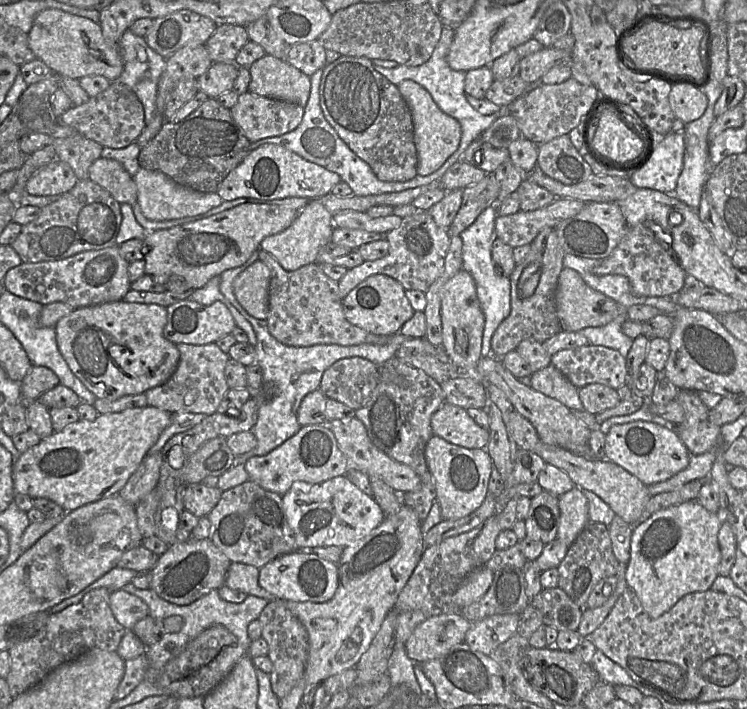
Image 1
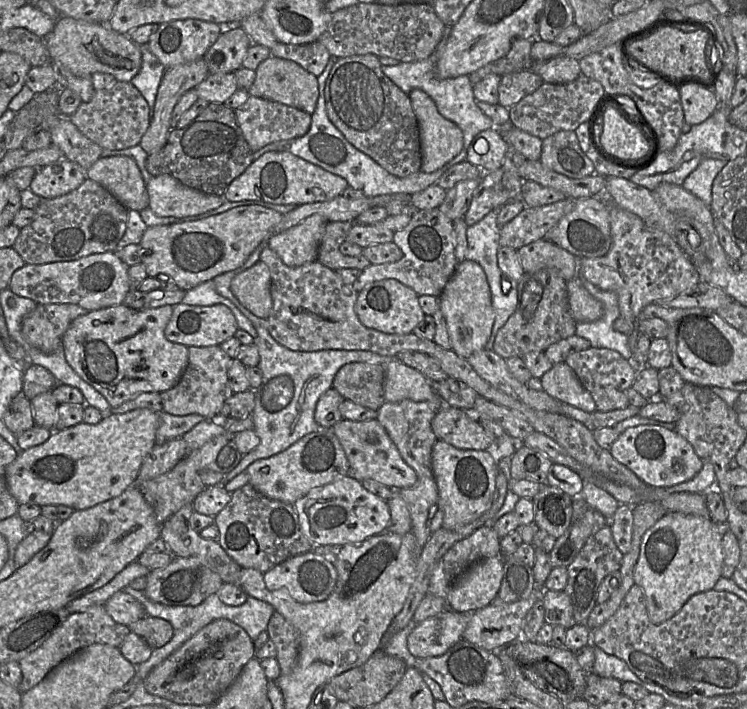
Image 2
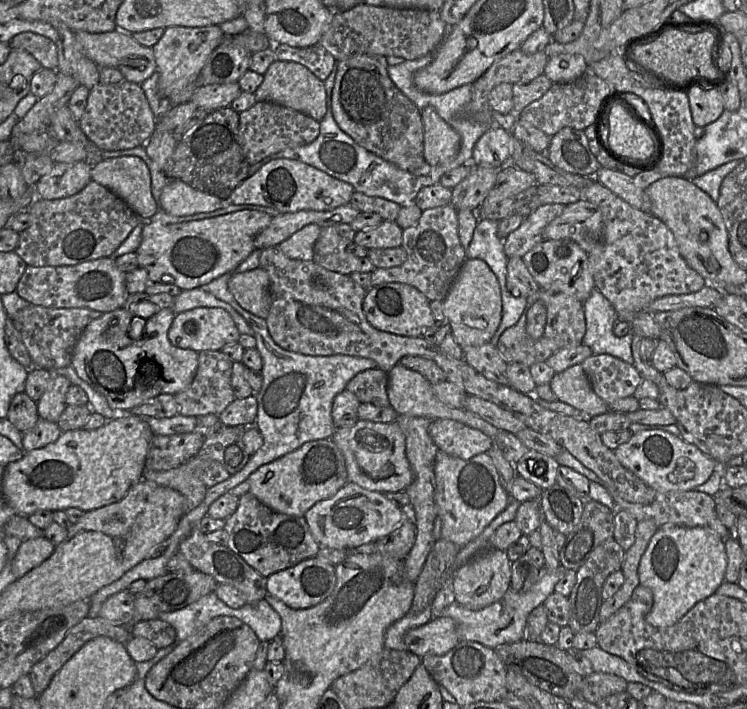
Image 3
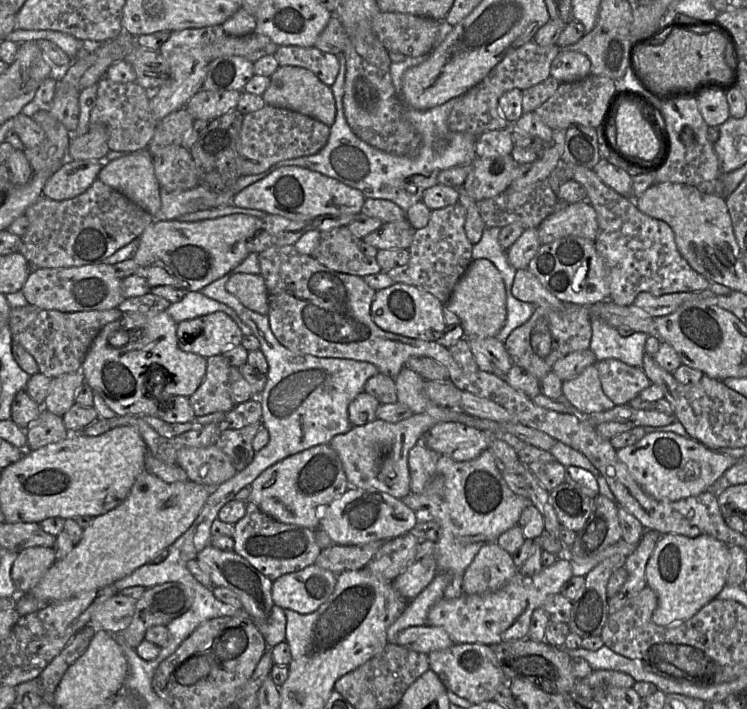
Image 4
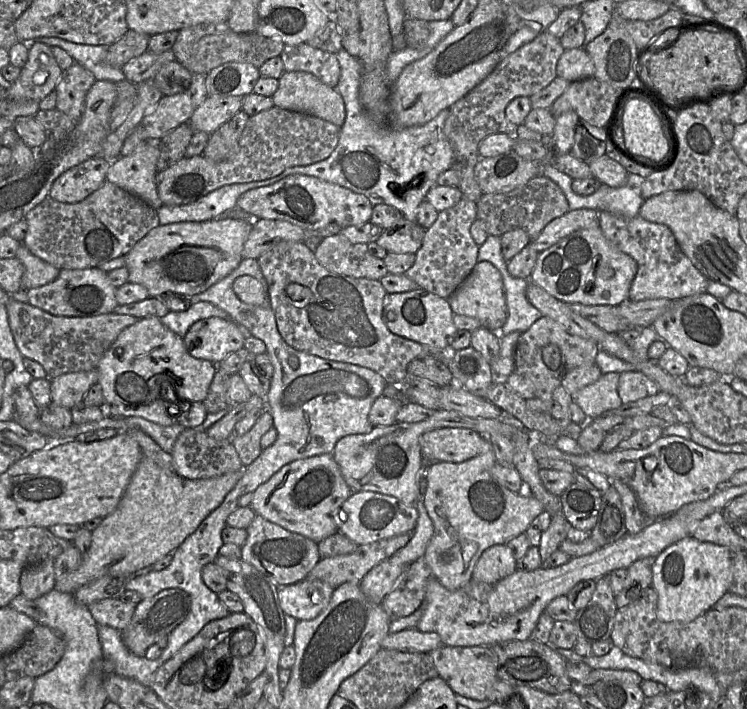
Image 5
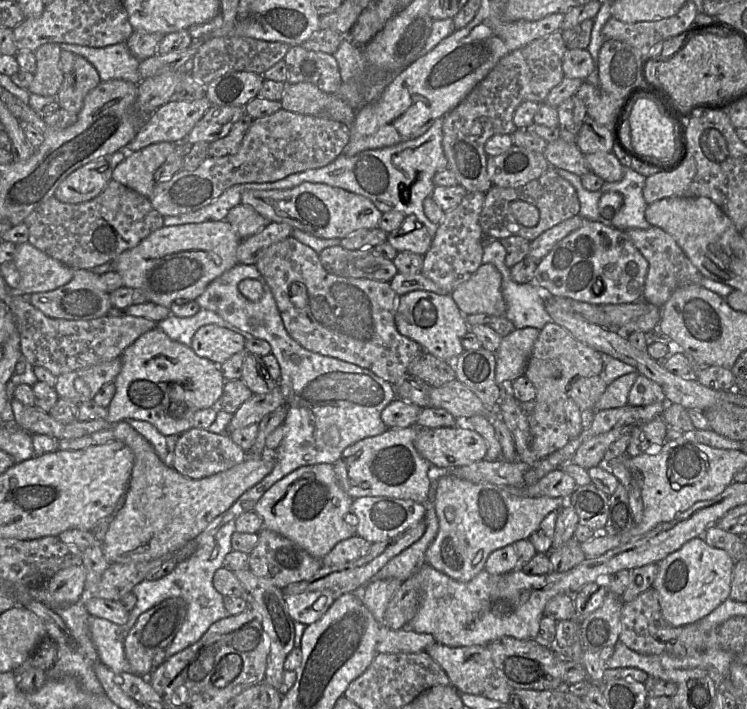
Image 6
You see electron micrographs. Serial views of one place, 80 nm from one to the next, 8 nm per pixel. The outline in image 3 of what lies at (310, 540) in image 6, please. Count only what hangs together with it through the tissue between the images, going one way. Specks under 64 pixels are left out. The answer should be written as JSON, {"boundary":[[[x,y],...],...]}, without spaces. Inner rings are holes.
{"boundary":[[[331,438],[304,443],[298,449],[259,467],[248,478],[250,491],[261,503],[273,511],[296,517],[305,513],[316,503],[333,497],[347,482],[344,457]]]}

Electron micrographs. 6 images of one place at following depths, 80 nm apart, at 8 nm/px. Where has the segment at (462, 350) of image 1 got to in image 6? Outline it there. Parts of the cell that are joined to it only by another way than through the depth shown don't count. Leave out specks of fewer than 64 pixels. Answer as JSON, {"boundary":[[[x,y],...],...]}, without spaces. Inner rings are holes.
{"boundary":[[[482,263],[475,273],[451,293],[463,315],[505,315],[502,275],[498,269]]]}

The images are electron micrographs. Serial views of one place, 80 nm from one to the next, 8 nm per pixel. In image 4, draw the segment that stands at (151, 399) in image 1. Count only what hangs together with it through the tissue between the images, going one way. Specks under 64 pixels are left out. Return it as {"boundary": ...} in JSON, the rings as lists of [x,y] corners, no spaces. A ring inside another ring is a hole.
{"boundary":[[[223,355],[206,358],[205,377],[197,390],[189,397],[189,403],[196,416],[214,412],[228,412],[234,406],[231,397],[231,365]]]}

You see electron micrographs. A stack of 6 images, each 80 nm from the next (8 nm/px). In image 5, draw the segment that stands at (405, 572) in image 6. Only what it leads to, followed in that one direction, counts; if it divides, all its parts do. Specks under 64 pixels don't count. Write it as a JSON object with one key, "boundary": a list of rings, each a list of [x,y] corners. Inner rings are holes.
{"boundary":[[[419,499],[415,506],[419,516],[416,526],[412,531],[412,538],[405,547],[395,553],[400,562],[406,566],[409,566],[414,561],[424,556],[427,545],[434,534],[433,522],[429,517],[422,500]]]}

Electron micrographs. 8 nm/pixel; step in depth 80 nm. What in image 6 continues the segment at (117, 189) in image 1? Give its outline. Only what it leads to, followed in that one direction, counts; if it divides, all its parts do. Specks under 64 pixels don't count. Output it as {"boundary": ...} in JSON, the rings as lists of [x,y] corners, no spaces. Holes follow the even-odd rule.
{"boundary":[[[159,142],[129,155],[112,170],[112,180],[148,197],[155,186],[155,172],[175,151],[178,143]]]}

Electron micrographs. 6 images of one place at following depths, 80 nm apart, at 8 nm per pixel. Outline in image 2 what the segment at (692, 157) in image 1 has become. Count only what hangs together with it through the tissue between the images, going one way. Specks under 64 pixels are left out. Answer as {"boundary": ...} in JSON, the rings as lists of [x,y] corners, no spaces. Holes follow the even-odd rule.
{"boundary":[[[703,159],[681,186],[710,206],[713,181],[727,162],[727,160]]]}

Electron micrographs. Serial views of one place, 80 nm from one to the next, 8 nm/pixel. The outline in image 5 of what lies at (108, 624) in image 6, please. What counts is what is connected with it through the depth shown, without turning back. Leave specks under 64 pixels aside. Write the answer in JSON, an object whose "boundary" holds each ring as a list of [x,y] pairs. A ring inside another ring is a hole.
{"boundary":[[[98,625],[97,629],[109,674],[114,673],[152,687],[155,672],[165,663],[163,657],[169,652],[169,647],[163,649],[158,659],[150,660],[129,651],[123,642],[122,631],[106,625]]]}

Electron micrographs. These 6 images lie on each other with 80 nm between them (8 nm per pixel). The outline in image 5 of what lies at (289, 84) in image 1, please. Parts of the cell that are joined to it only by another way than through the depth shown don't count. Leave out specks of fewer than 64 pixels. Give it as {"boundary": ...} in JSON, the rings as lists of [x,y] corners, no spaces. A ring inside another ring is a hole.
{"boundary":[[[285,71],[272,96],[274,106],[311,114],[334,125],[342,126],[346,118],[345,103],[340,93],[313,74]]]}

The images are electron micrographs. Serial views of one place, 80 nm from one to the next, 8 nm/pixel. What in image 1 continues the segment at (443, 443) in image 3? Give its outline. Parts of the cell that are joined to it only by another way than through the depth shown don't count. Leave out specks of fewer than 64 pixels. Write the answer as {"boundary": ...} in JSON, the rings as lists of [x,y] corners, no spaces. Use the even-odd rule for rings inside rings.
{"boundary":[[[447,402],[433,413],[431,428],[433,435],[467,449],[486,449],[489,442],[488,430],[480,427],[465,409]]]}

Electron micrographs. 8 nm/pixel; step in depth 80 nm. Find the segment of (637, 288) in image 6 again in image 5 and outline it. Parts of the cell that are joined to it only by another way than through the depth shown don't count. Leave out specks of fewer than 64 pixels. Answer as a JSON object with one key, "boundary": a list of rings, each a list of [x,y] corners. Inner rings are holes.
{"boundary":[[[599,226],[580,229],[540,252],[530,281],[568,304],[619,305],[629,299],[637,262],[603,235]]]}

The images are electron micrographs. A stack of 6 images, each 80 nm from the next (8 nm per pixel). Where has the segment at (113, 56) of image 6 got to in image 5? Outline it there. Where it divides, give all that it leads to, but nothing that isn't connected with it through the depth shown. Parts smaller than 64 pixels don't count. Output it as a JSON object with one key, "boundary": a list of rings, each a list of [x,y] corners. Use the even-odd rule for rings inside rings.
{"boundary":[[[40,37],[35,41],[65,50],[74,62],[91,71],[98,81],[106,80],[116,83],[125,80],[122,67],[114,67],[106,63],[109,45],[78,44],[56,37]]]}

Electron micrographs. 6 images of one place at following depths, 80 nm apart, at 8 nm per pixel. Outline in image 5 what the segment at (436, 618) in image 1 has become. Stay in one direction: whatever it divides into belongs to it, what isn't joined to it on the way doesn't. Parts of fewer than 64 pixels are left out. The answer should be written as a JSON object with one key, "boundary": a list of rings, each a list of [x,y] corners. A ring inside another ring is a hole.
{"boundary":[[[416,628],[388,633],[382,640],[381,648],[403,652],[430,653],[443,645],[435,632],[421,632]]]}

